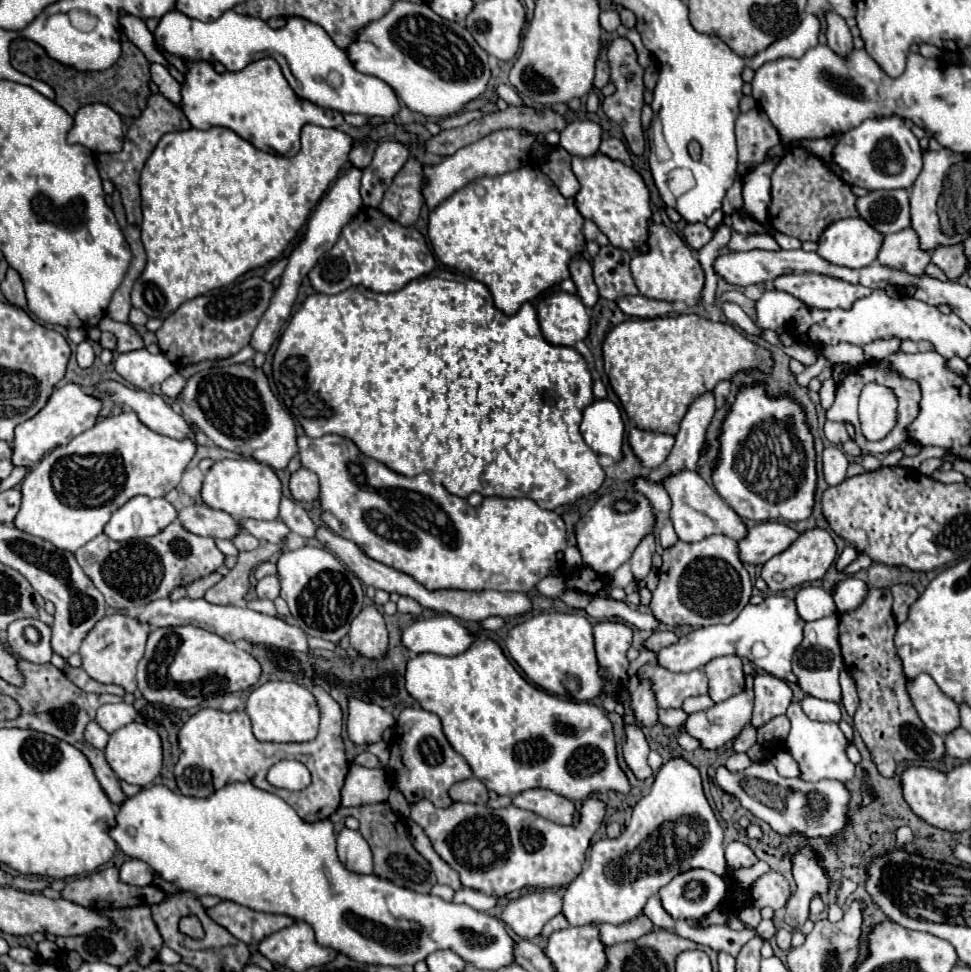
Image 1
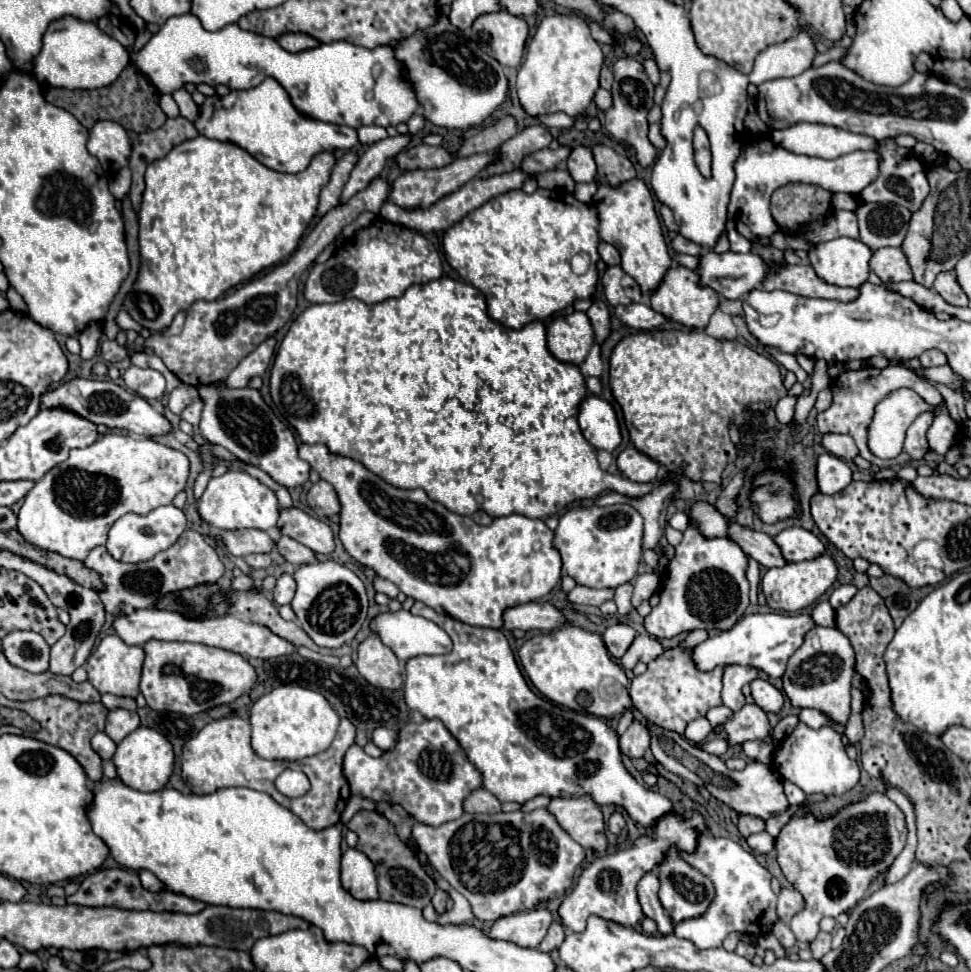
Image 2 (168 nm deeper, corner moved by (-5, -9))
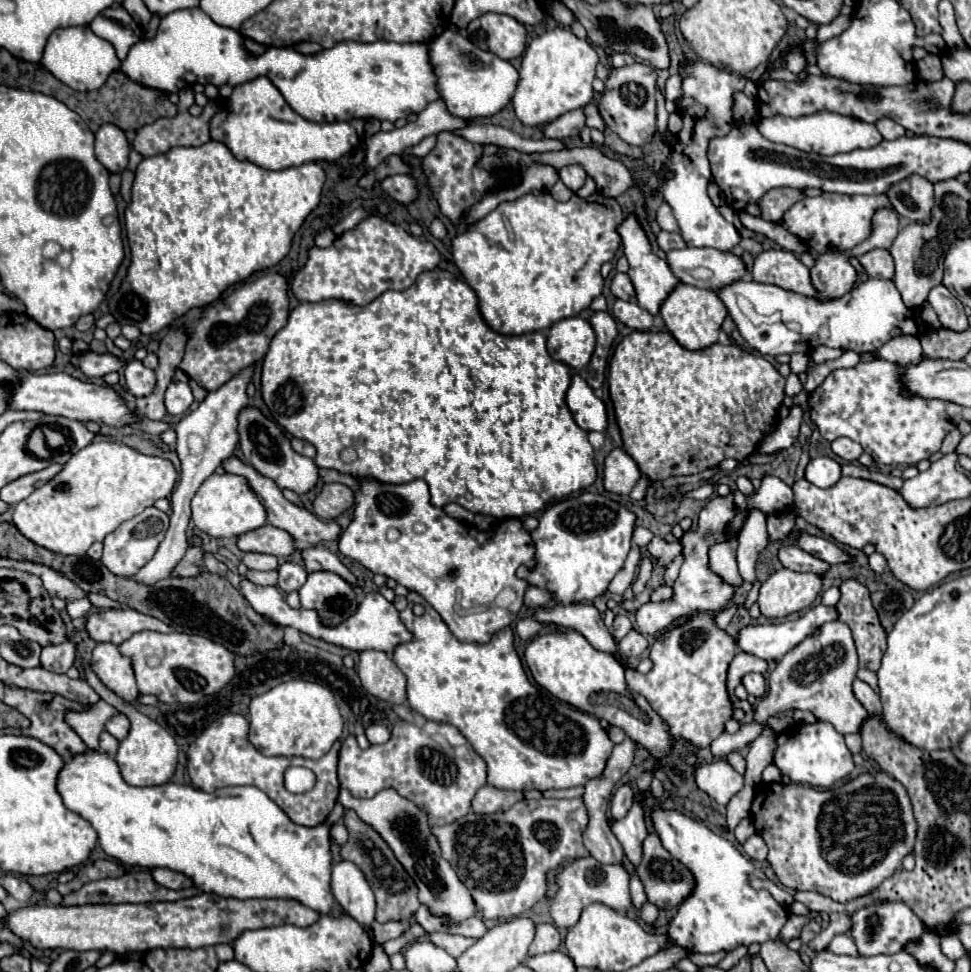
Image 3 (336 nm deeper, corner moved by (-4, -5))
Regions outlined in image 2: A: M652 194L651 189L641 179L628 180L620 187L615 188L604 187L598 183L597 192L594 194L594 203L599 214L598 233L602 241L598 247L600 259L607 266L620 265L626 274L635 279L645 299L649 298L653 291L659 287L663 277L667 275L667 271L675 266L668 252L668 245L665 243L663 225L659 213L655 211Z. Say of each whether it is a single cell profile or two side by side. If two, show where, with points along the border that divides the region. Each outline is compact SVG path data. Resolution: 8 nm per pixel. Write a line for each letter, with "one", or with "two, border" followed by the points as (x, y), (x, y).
A: two, border (602, 241), (607, 241), (618, 251), (620, 264)

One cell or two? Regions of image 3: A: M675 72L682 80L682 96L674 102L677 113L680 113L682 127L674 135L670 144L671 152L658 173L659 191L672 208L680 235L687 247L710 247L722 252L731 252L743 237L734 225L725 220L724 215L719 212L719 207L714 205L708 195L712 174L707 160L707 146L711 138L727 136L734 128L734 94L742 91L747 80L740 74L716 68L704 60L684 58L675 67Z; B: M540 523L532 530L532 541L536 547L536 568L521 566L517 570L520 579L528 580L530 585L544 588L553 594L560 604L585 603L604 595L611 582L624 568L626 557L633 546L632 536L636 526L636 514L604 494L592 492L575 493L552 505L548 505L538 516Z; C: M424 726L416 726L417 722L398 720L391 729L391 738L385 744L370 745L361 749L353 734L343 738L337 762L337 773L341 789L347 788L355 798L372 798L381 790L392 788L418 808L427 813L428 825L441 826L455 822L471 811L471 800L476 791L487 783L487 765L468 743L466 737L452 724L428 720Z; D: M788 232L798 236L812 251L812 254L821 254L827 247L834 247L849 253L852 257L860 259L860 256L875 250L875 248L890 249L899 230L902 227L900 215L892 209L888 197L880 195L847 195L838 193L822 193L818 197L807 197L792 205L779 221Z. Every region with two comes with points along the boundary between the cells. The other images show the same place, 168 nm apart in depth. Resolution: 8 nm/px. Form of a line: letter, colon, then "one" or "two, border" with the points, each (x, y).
A: one
B: one
C: one
D: two, border (890, 207), (878, 207), (872, 213), (870, 233), (849, 253)

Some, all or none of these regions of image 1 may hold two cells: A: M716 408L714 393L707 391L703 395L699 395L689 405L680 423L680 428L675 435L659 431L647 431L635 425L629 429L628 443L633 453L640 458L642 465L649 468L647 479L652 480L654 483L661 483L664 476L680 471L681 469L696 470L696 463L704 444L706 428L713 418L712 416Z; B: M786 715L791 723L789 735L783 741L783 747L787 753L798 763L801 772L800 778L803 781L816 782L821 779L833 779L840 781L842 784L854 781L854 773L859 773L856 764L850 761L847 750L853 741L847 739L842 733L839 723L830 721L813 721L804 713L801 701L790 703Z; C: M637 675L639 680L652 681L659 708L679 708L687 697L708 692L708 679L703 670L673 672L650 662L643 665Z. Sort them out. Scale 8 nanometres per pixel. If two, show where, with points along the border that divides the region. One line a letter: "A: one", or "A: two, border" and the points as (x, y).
A: two, border (675, 435), (672, 448), (667, 457), (658, 466), (649, 470)
B: one
C: one

